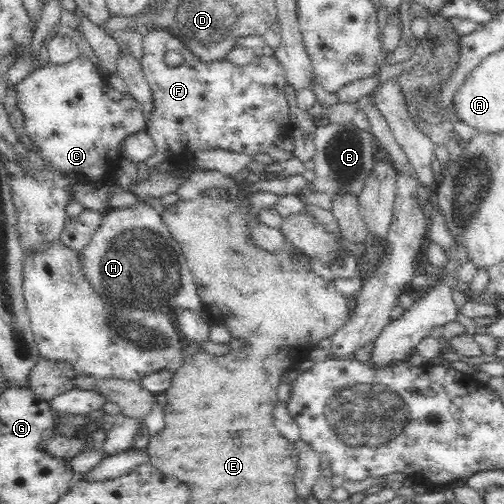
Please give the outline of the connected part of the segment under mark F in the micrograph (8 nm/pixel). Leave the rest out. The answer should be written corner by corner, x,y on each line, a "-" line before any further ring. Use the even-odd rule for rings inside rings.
152,22
143,36
143,56
140,64
154,97
154,110
146,131
155,142
156,150
146,159
148,170
156,168
160,162
172,156
186,156
206,148
221,148
254,156
269,152
278,138
292,136
294,124
284,97
285,72
275,55
266,56
258,53
251,64
240,67
224,58
204,63
193,55
183,40
179,40
174,30
167,28
167,25
-
171,50
180,52
183,56
182,65
171,67
167,64
164,55

